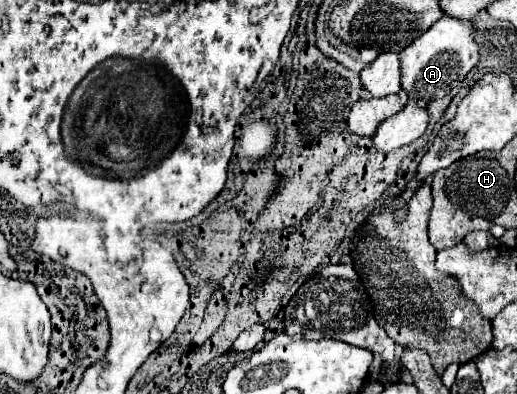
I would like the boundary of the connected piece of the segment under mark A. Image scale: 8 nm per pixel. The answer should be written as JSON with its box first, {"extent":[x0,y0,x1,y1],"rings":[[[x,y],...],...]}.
{"extent":[398,16,478,106],"rings":[[[442,16],[432,28],[428,28],[420,38],[416,38],[398,54],[402,70],[402,90],[406,90],[406,94],[420,106],[426,106],[428,102],[450,94],[452,88],[456,88],[478,62],[478,46],[472,34],[474,32],[470,20]]]}

